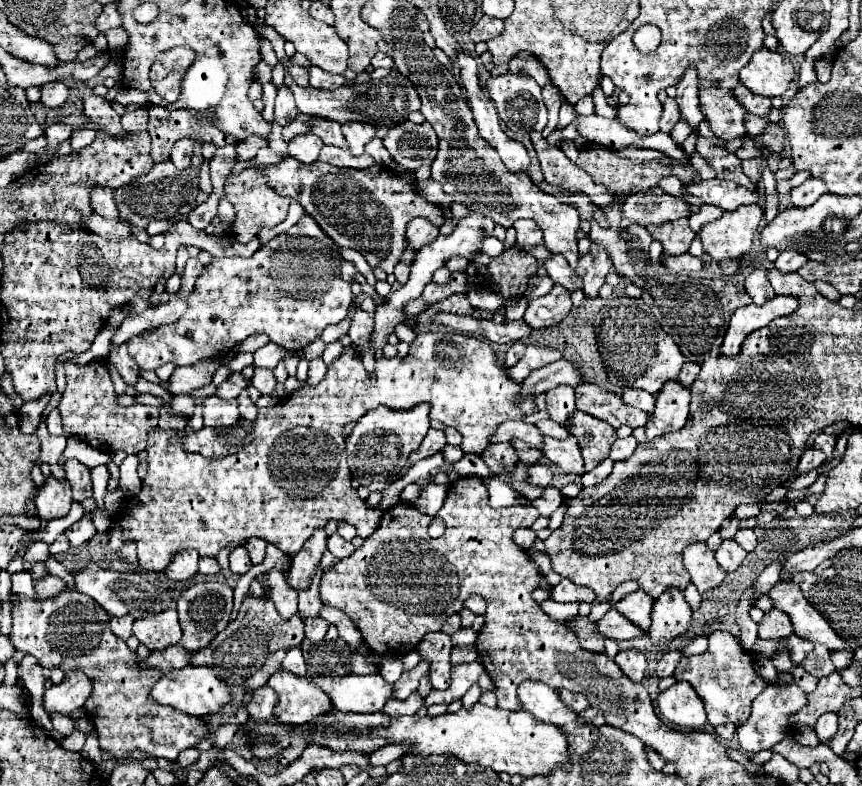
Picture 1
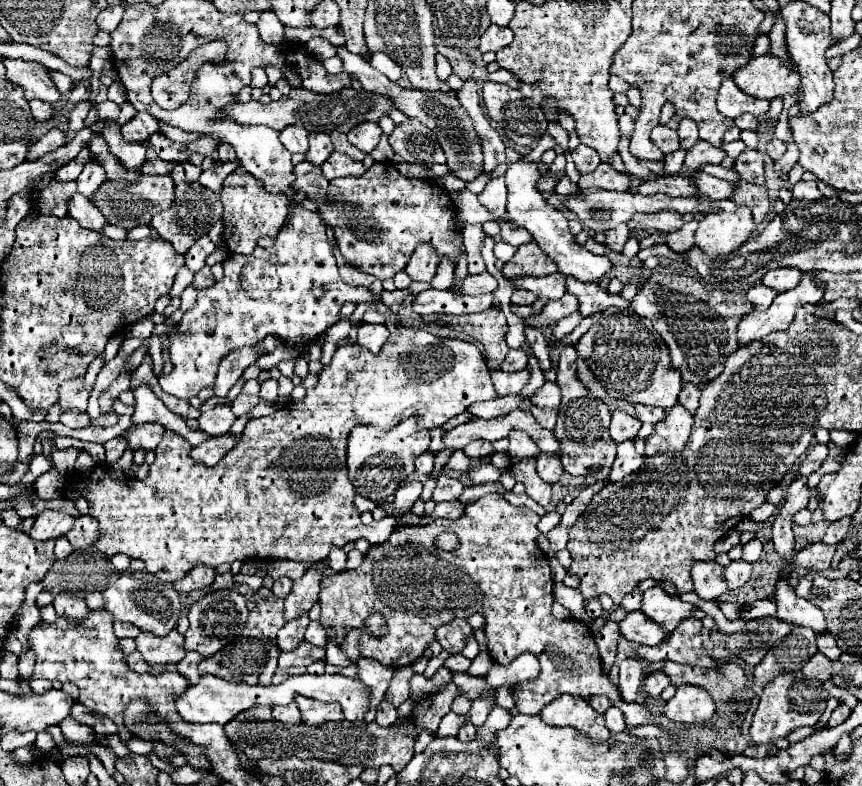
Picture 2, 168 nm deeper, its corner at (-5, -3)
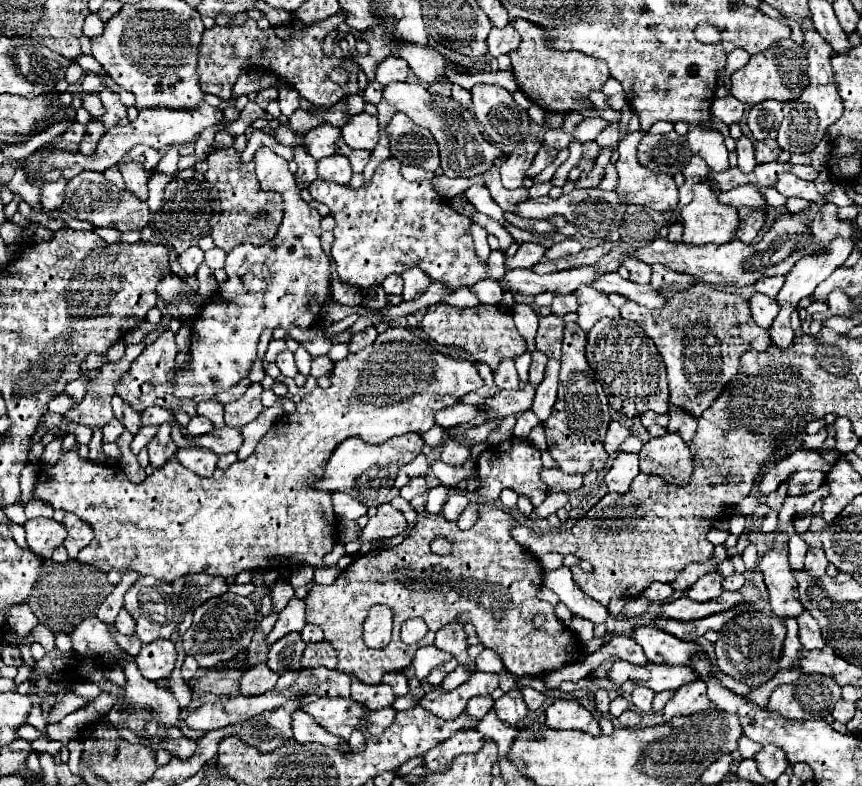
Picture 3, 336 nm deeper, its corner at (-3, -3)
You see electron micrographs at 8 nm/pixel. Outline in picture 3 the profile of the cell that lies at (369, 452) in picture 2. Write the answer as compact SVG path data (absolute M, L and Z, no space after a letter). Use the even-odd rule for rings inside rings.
M413 432L389 438L383 444L365 444L359 438L347 438L333 450L333 454L329 456L329 464L325 464L321 480L315 480L313 486L315 490L323 490L331 494L345 492L367 508L379 506L387 500L399 468L415 460L421 454L421 448L423 448L423 438Z

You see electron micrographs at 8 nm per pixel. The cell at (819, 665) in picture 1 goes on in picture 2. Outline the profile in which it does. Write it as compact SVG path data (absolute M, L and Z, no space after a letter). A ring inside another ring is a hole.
M817 652L805 666L803 666L803 674L807 678L815 678L815 680L821 680L821 682L827 682L831 680L831 666L833 662L827 660L827 656L823 656L821 652Z

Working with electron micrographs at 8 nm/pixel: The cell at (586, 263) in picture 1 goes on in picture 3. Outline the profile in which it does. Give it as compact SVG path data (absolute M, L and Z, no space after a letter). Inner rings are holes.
M563 240L563 242L557 242L551 248L547 248L545 258L557 260L557 258L563 258L563 256L569 256L569 254L577 254L579 250L581 250L581 244L577 240Z

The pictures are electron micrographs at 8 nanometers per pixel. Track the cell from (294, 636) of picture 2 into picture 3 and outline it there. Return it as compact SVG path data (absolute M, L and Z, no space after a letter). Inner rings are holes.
M291 632L289 636L283 636L269 648L267 666L277 674L285 674L287 670L301 670L303 650L305 642L301 640L299 632Z

